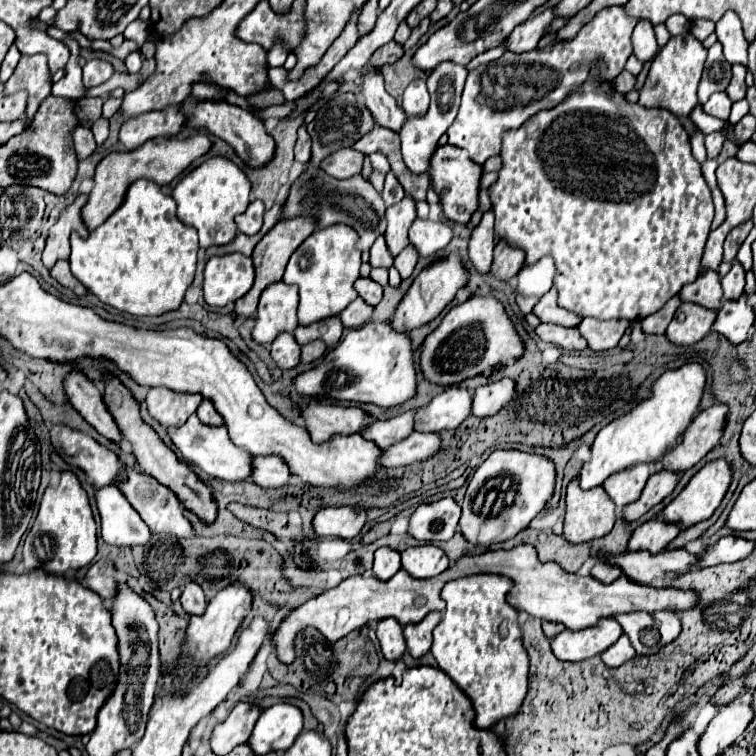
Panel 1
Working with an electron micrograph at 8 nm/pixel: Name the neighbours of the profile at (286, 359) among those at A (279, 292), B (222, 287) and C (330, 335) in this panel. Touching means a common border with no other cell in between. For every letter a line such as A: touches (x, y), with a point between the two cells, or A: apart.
A: touches (278, 334)
B: apart
C: touches (296, 340)

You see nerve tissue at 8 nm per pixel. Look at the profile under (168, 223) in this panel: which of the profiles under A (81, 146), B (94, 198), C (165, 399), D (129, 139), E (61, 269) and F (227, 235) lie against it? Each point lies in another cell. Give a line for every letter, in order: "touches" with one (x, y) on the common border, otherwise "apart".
A: apart
B: touches (124, 196)
C: apart
D: apart
E: touches (76, 277)
F: touches (185, 223)

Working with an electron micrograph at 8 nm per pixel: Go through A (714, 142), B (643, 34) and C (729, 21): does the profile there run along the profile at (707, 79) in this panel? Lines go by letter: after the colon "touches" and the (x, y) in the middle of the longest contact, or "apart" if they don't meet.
A: apart
B: apart
C: touches (723, 53)

